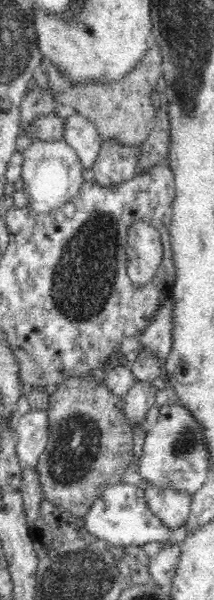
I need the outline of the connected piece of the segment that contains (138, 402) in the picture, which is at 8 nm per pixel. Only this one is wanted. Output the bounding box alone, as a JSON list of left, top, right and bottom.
[125,382,156,428]

